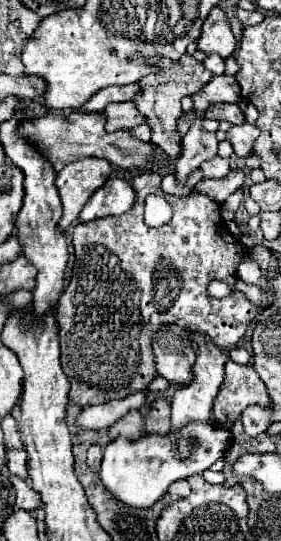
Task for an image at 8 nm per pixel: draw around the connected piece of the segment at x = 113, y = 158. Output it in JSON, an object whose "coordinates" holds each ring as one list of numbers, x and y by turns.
{"coordinates":[[72,110,70,114,46,114,40,118,24,118,18,122,18,136,28,140,50,164,68,164,78,158,98,156,120,168,152,168,154,162,162,160,160,150,152,142,142,142,132,136,132,130,106,132,106,116,102,112]]}

